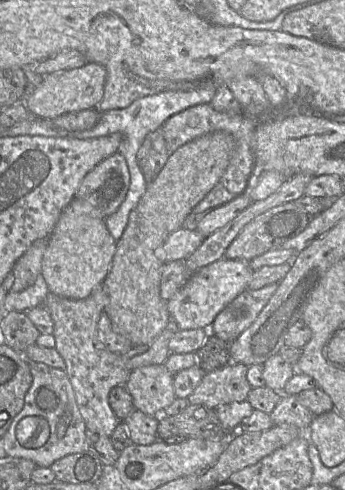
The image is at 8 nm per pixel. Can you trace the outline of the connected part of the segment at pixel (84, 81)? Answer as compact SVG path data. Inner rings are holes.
M98 63L46 75L34 91L25 98L29 112L36 117L53 119L63 114L96 108L104 95L107 70Z

